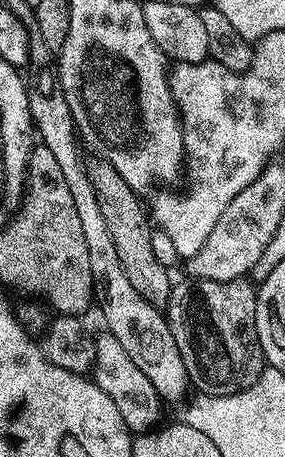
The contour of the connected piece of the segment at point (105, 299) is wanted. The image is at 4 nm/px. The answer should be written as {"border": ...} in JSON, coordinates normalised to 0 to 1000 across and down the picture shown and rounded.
{"border":[[[119,153],[105,171],[98,162],[88,184],[116,282],[130,300],[133,293],[147,300],[137,302],[144,317],[161,319],[182,341],[196,341],[196,359],[211,359],[211,376],[253,418],[267,464],[281,464],[281,492],[309,540],[309,580],[323,584],[330,650],[340,667],[358,667],[368,720],[407,744],[421,744],[421,761],[435,761],[435,770],[463,779],[463,796],[477,796],[477,805],[491,805],[491,814],[519,823],[519,834],[533,838],[533,849],[547,849],[572,882],[635,882],[656,869],[653,853],[670,851],[667,825],[646,805],[646,779],[632,779],[632,761],[618,761],[618,735],[604,735],[586,689],[558,672],[519,665],[519,656],[505,656],[505,648],[491,648],[491,639],[463,630],[463,619],[449,615],[449,602],[421,578],[407,532],[393,527],[379,488],[351,464],[351,438],[337,438],[337,411],[323,411],[305,348],[288,348],[295,328],[281,317],[274,282],[260,278],[253,236],[239,236],[239,219],[193,155]]]}

